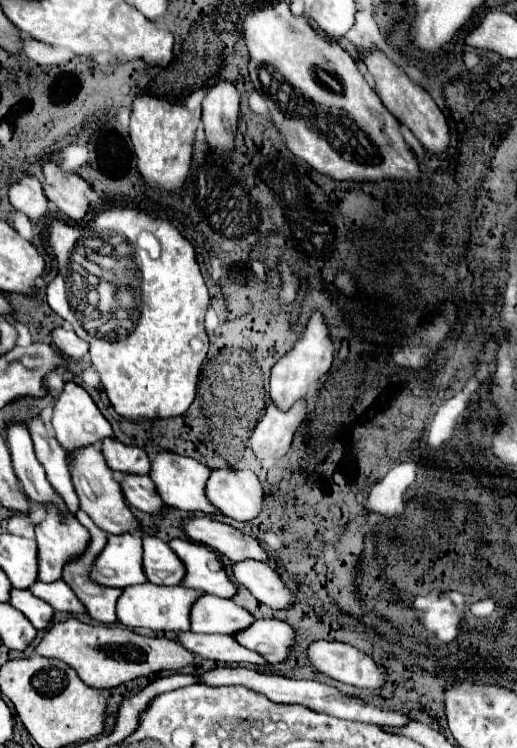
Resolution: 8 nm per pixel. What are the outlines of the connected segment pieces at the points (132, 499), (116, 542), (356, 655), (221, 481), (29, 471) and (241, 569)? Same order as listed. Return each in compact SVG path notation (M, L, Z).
M123 474L119 484L121 484L121 490L123 490L129 506L139 508L139 510L149 512L149 514L155 514L163 508L163 500L159 498L159 494L157 494L149 476Z
M107 534L107 544L91 564L89 578L111 588L147 582L145 574L141 572L141 536Z
M315 640L305 648L305 654L317 672L327 674L343 684L379 688L385 682L377 664L367 654L349 644Z
M211 470L205 484L207 500L213 502L223 516L239 522L249 522L261 512L263 492L259 478L251 470Z
M9 422L5 428L5 436L7 436L9 452L11 452L13 470L19 478L25 494L43 506L53 504L61 510L67 510L61 496L57 496L57 492L49 486L49 482L45 478L45 470L35 458L33 442L31 442L31 436L29 436L25 424Z
M247 558L241 562L233 562L231 570L233 580L239 586L245 586L259 602L271 608L287 608L293 604L293 596L269 564Z

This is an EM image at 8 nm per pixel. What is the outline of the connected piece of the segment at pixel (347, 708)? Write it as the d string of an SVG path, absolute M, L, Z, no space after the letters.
M213 668L213 670L205 670L201 674L197 674L201 684L207 686L245 686L257 694L267 696L271 702L283 702L283 704L303 704L311 710L319 710L325 712L329 716L337 716L343 720L357 720L357 722L365 722L365 724L389 724L389 726L399 726L405 724L409 718L403 716L401 712L385 712L379 710L377 706L365 704L361 698L353 698L353 696L343 696L337 688L321 684L321 682L311 682L311 680L291 680L291 678L283 678L283 676L273 676L273 674L265 674L265 672L255 672L255 670L247 670L247 668Z

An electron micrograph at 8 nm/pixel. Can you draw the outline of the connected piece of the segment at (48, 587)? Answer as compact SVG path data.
M37 580L37 582L33 582L33 586L29 590L31 590L31 594L37 594L37 598L51 604L53 610L57 610L57 612L71 612L71 614L85 612L79 598L73 594L73 590L63 580L49 582L49 584Z

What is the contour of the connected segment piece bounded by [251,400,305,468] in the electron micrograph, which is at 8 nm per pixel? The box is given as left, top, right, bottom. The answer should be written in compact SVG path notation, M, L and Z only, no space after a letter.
M305 400L297 402L287 412L277 410L273 404L267 406L265 416L257 422L251 436L251 450L265 468L273 466L279 458L287 454L295 428L303 418L305 418Z

